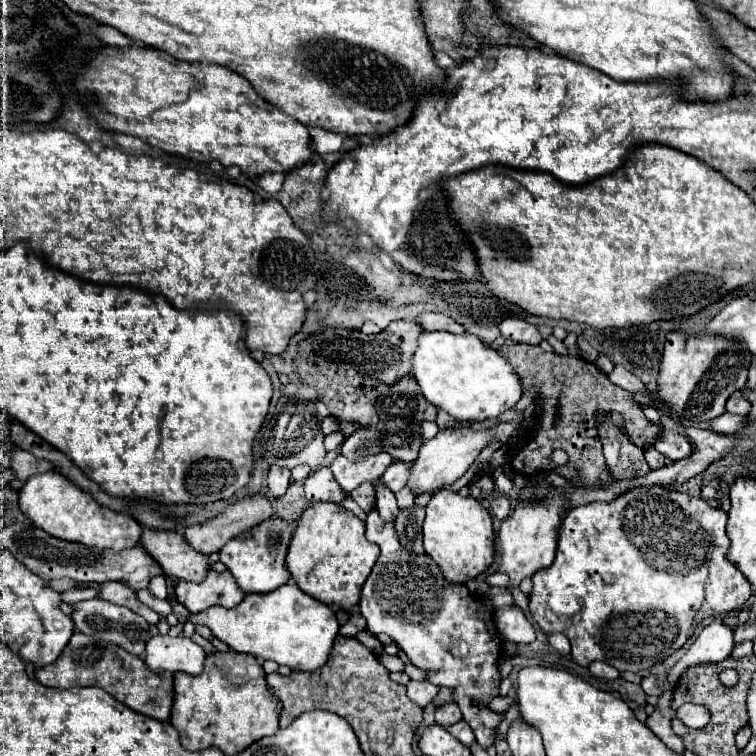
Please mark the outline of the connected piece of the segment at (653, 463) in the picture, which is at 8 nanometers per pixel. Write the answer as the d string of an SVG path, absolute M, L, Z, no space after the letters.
M650 448L650 450L646 450L644 452L646 462L648 462L648 466L652 468L652 470L658 470L658 468L662 468L664 466L664 456L658 452L658 450L654 450L654 448Z

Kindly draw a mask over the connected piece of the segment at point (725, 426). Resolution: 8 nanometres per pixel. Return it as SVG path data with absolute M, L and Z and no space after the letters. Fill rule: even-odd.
M724 412L722 416L718 416L718 420L710 422L710 430L716 432L716 434L734 434L742 426L746 426L748 422L750 422L748 416L736 416L736 414Z

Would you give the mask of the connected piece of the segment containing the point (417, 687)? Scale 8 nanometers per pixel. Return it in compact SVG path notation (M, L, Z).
M410 680L408 682L408 698L412 700L412 702L416 702L418 706L428 706L428 704L432 704L432 700L436 698L436 694L438 694L438 686L434 686L432 682L428 682L428 680L424 680L424 682L414 682L414 680Z

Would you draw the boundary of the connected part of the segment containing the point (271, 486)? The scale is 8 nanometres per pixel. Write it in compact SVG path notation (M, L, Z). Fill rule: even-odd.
M270 468L268 472L268 492L274 498L280 498L286 494L290 484L290 470L288 468Z

